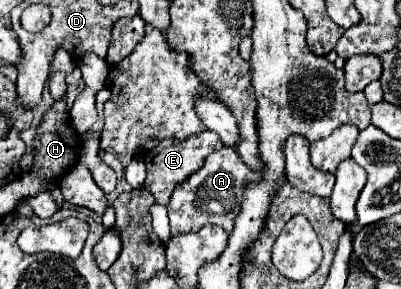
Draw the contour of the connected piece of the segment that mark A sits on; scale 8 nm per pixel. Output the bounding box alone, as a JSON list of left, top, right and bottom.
[168,148,262,236]

